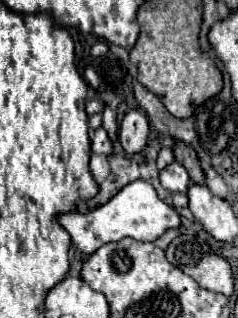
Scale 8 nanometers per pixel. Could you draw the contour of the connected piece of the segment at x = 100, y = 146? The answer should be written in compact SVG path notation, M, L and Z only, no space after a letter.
M100 126L96 132L94 132L94 138L92 138L92 152L94 154L112 154L112 140L108 138L106 130Z

